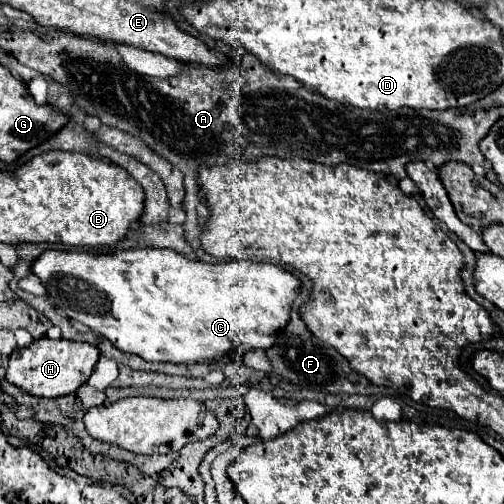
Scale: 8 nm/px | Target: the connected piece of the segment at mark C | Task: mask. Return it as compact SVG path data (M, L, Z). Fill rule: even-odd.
M145 247L145 249L127 249L127 251L115 251L115 253L107 253L107 255L93 255L87 251L55 251L55 249L47 249L45 253L41 253L33 263L31 263L31 271L41 279L43 287L47 289L47 295L51 295L55 299L55 307L61 309L69 319L75 319L83 325L87 325L91 331L107 337L115 347L127 351L127 353L135 353L139 357L143 357L145 361L159 361L159 363L195 363L195 361L219 361L225 355L241 355L243 351L251 351L251 349L269 349L275 341L275 333L283 331L287 321L289 321L289 309L293 299L299 293L299 281L297 277L293 277L289 271L277 267L277 265L269 265L269 263L255 263L255 261L229 261L229 263L201 263L201 261L189 261L183 255L179 255L173 249L153 249L153 247Z

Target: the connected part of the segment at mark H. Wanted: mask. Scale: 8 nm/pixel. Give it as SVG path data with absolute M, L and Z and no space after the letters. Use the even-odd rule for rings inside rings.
M41 337L33 341L29 347L15 349L11 353L9 367L7 367L7 381L21 387L29 395L61 397L61 395L75 393L89 379L97 359L99 359L99 349L91 343Z

